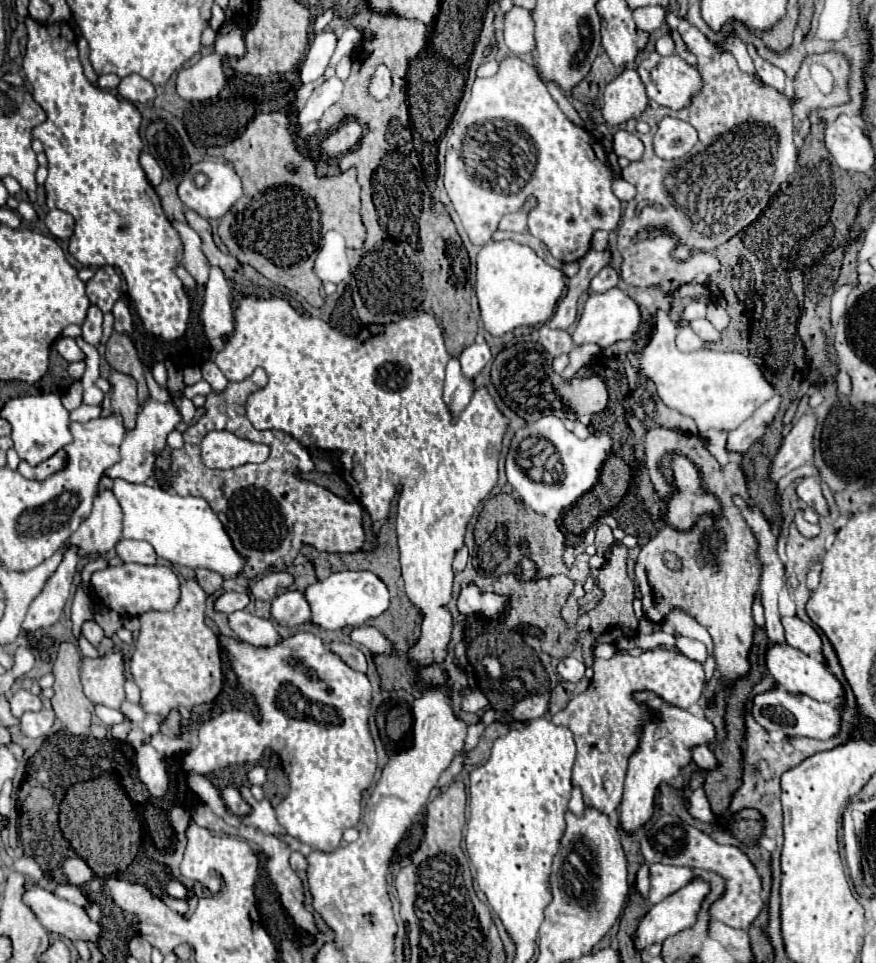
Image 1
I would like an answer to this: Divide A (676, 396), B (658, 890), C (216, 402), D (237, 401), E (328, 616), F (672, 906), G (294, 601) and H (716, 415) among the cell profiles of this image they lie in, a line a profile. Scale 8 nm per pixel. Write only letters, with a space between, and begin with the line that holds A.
A H
B
C D
E
F
G

